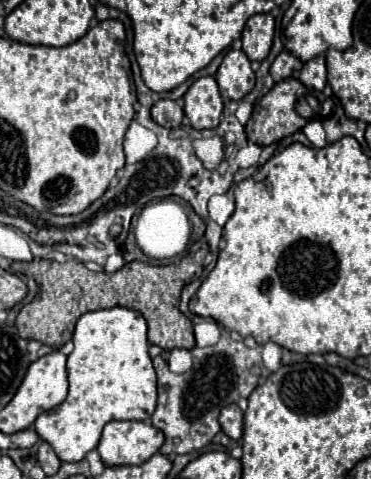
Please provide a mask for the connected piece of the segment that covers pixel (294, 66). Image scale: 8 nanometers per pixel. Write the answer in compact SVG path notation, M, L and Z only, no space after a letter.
M283 50L283 52L275 58L275 62L271 64L269 74L271 74L271 78L273 78L275 82L279 82L279 80L291 78L291 76L297 76L297 72L299 72L301 68L303 68L303 62L301 62L299 58L295 58L295 56L291 56L287 50Z

